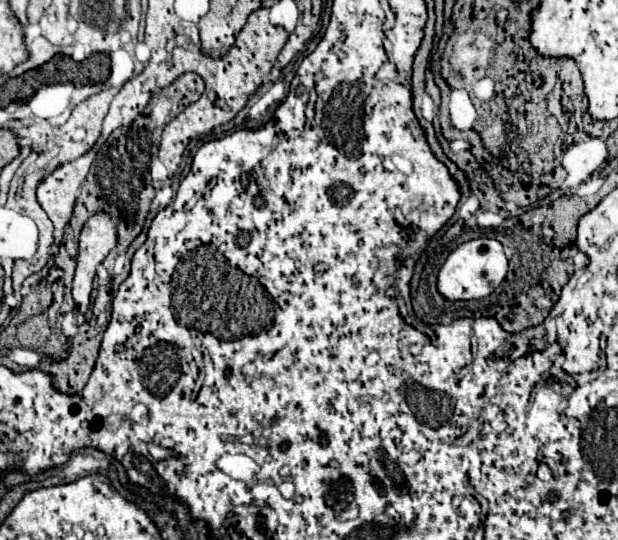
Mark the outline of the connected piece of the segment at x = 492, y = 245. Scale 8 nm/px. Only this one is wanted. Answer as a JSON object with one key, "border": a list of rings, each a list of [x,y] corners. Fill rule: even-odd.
{"border":[[[477,238],[463,242],[445,260],[437,276],[437,288],[447,300],[479,300],[489,296],[507,274],[507,256],[495,238]]]}

